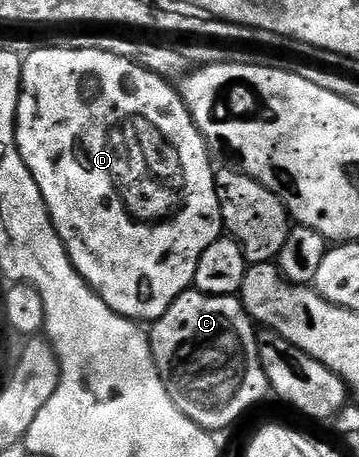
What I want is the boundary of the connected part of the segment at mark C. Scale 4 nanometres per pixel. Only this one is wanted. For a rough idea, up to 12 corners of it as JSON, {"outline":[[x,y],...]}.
{"outline":[[184,290],[152,323],[153,363],[218,432],[270,393],[240,297]]}

